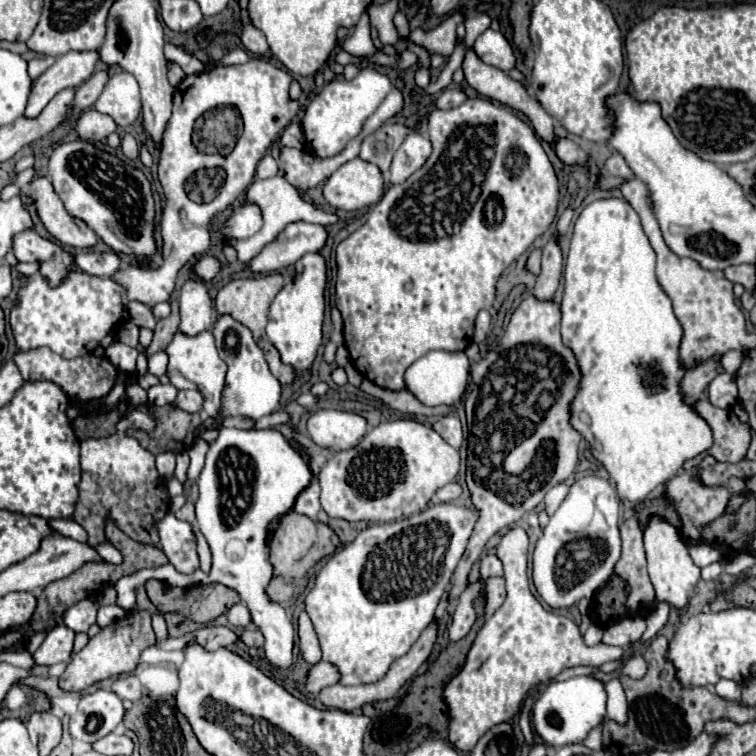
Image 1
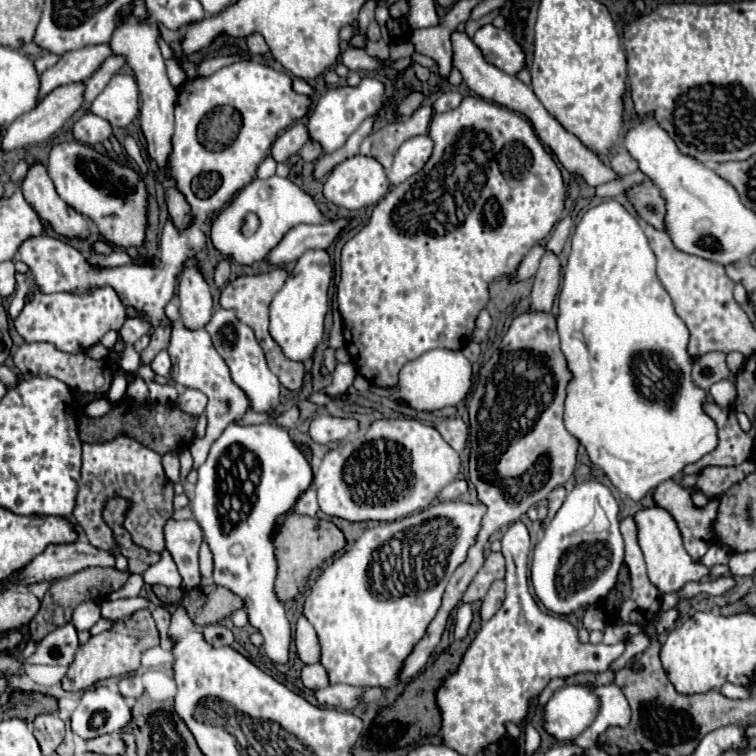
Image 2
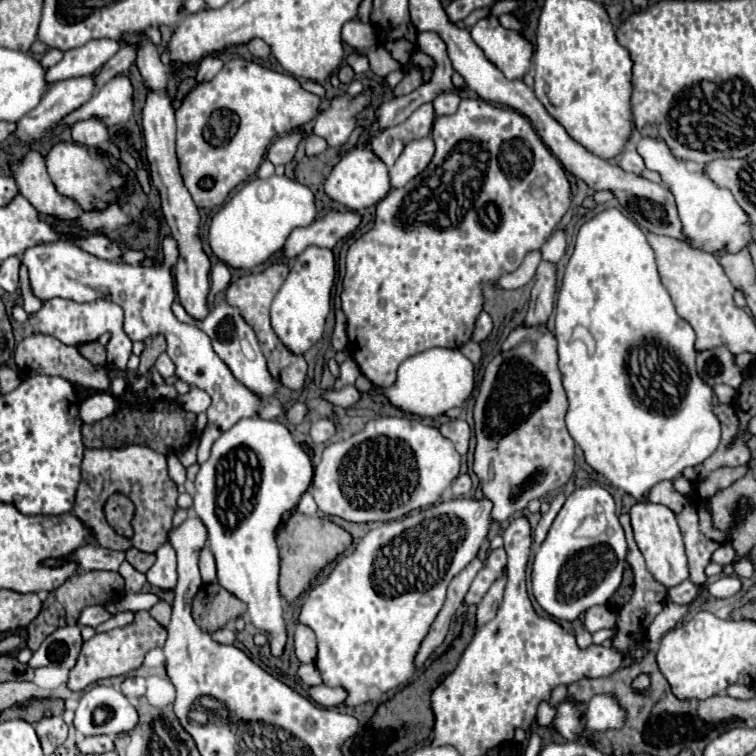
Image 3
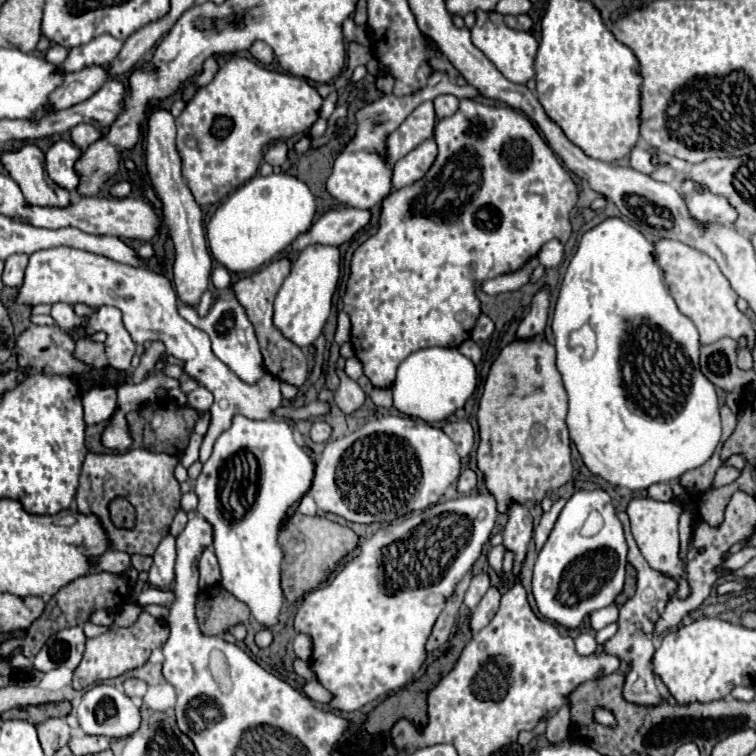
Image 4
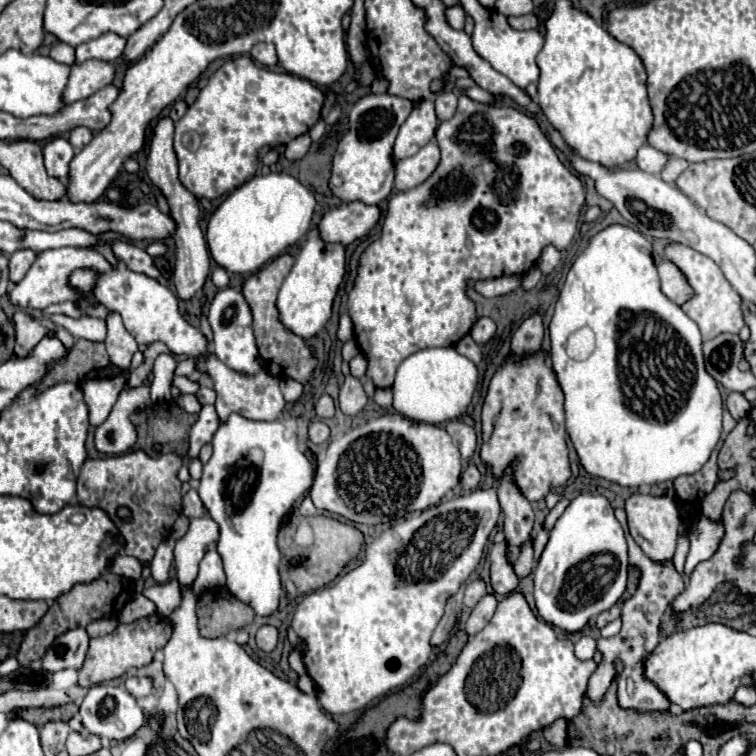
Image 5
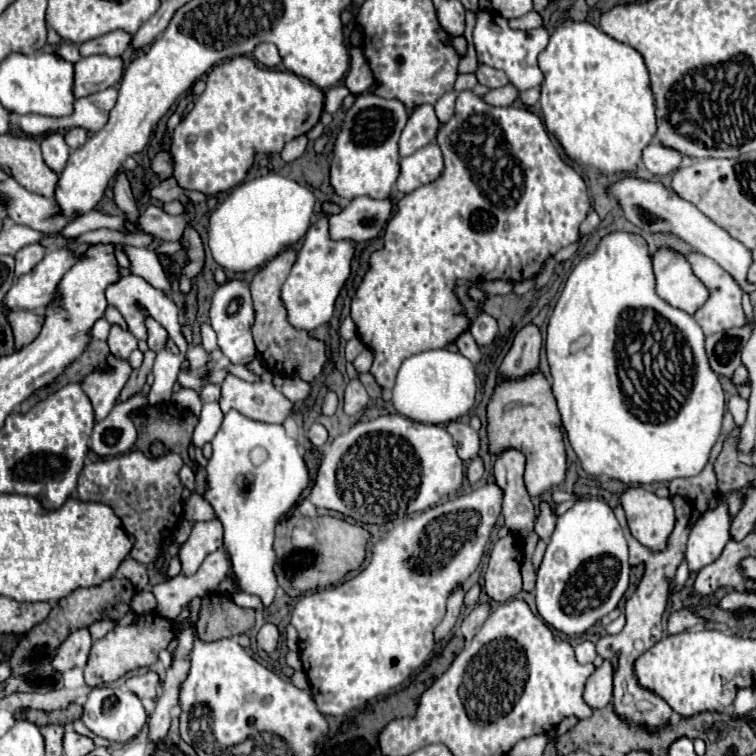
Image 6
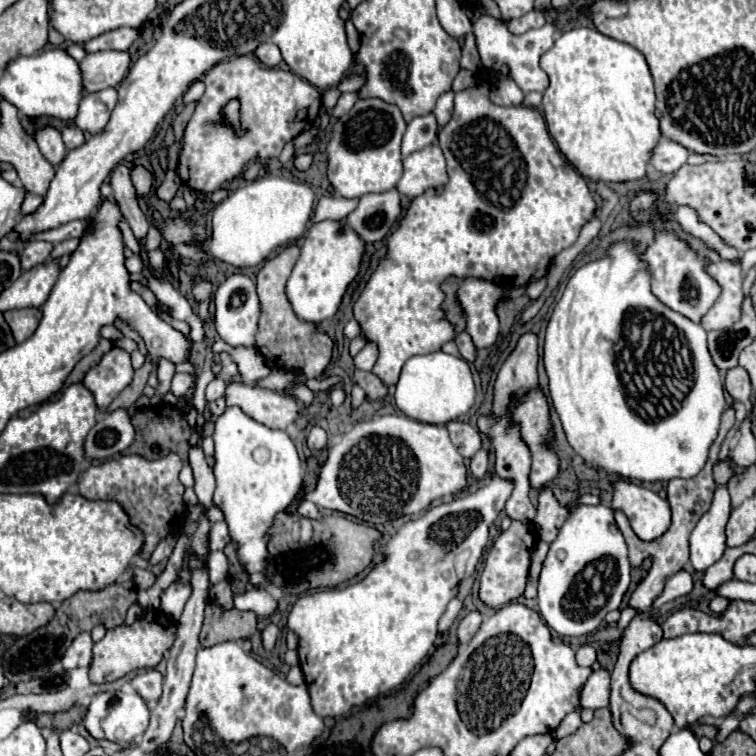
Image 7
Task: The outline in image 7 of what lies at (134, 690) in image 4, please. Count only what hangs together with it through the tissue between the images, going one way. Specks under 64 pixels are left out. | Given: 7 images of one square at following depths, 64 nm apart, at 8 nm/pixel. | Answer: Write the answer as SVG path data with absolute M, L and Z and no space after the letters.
M146 670L144 674L138 674L130 684L136 688L136 692L140 692L140 696L146 702L156 702L160 700L162 682L164 682L164 676L158 670Z

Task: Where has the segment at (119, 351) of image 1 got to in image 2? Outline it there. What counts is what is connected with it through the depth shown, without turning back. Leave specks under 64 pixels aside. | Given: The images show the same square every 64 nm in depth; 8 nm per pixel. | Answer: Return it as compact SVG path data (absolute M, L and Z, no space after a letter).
M126 348L126 350L124 350L124 356L122 356L120 368L122 368L124 372L134 374L134 372L138 370L138 366L140 366L140 356L134 352L134 348Z

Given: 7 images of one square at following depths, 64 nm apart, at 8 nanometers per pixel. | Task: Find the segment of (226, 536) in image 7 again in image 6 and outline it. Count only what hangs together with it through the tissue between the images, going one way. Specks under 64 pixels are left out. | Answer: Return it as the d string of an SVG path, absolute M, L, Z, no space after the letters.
M220 520L196 522L188 542L180 548L180 554L178 554L182 560L184 574L196 574L202 560L210 552L222 548L222 542L224 542L224 528Z

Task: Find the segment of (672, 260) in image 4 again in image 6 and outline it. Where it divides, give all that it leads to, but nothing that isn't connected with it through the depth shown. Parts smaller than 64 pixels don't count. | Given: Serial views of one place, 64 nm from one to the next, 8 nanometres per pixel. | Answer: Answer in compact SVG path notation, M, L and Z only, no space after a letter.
M686 254L686 258L690 260L694 274L710 288L708 302L694 314L694 320L698 320L704 334L708 336L708 334L714 334L720 330L742 326L746 316L742 310L742 288L736 284L736 280L732 280L732 276L728 276L728 272L724 272L724 268L720 268L720 264L716 264L714 260L710 260L704 254Z

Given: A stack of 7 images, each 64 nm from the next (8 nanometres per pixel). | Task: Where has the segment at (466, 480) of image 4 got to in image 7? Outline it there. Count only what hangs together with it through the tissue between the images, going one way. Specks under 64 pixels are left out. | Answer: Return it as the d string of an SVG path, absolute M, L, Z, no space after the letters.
M478 450L478 452L472 456L470 472L472 472L476 478L484 478L484 476L486 476L486 472L488 472L488 466L490 466L488 452L486 452L486 450Z

